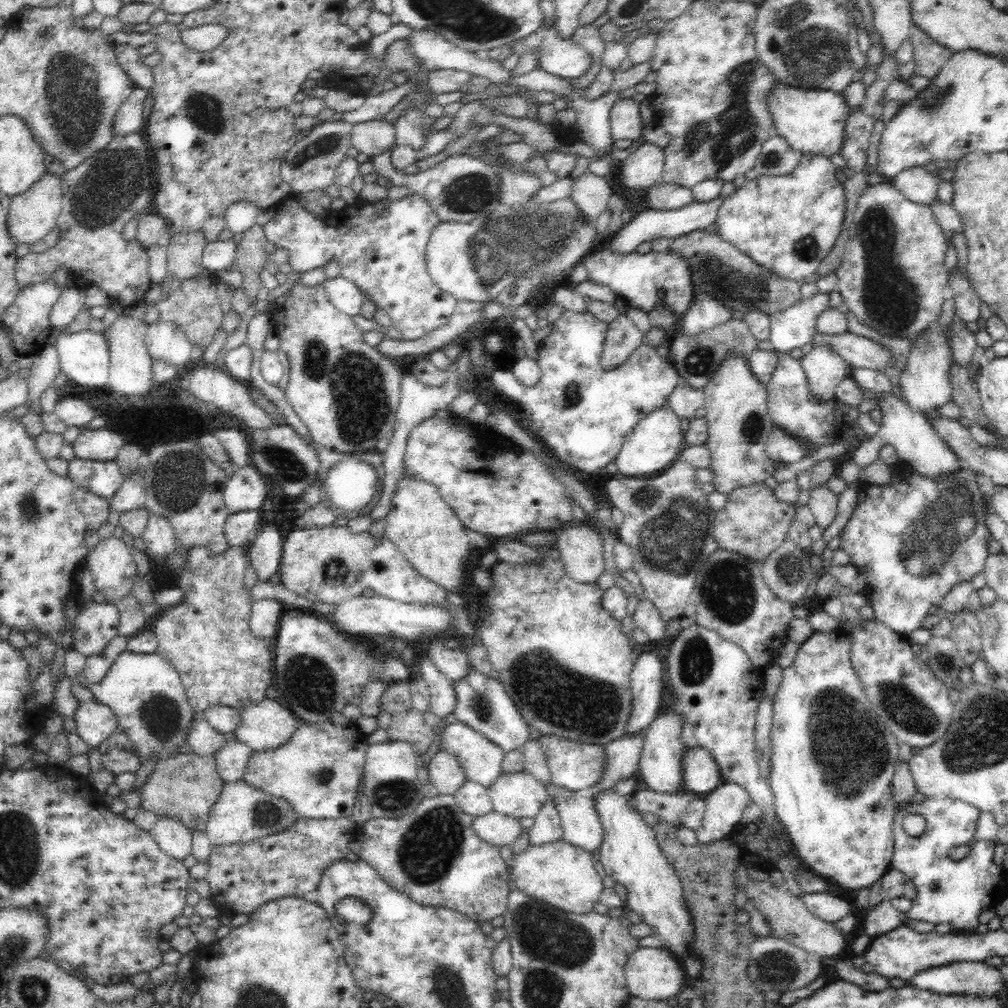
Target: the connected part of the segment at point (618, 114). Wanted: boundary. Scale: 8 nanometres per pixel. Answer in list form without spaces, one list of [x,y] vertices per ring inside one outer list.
[[[618,98],[610,108],[610,136],[613,145],[618,140],[636,140],[641,134],[639,102],[630,98]]]

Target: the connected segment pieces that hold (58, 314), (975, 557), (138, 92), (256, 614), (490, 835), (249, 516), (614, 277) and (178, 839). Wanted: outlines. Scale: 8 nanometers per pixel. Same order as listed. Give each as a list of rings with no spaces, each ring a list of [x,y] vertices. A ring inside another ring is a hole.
[[[82,286],[65,287],[50,312],[50,322],[53,328],[68,325],[80,310],[86,305],[86,292]]]
[[[897,465],[894,474],[892,476],[892,482],[884,485],[870,485],[866,484],[859,492],[857,504],[852,511],[851,517],[848,519],[848,523],[843,529],[844,541],[840,548],[850,556],[851,564],[856,566],[856,569],[866,577],[867,584],[872,588],[870,592],[870,601],[872,604],[872,611],[874,611],[874,620],[883,622],[890,630],[897,632],[898,634],[909,636],[920,628],[925,628],[924,621],[928,617],[930,608],[935,606],[939,608],[942,600],[946,594],[950,592],[956,584],[959,582],[970,581],[976,574],[983,573],[984,562],[988,558],[988,539],[990,533],[988,529],[984,527],[984,513],[983,513],[983,493],[979,490],[980,487],[972,480],[972,477],[966,473],[963,469],[958,472],[952,472],[944,478],[924,478],[914,474],[910,468]]]
[[[135,87],[129,98],[121,104],[115,119],[114,136],[141,131],[144,124],[144,102],[150,96],[150,90]]]
[[[258,600],[251,607],[250,627],[254,635],[274,640],[285,606],[276,600]]]
[[[495,811],[485,816],[473,817],[472,825],[480,838],[500,849],[503,846],[510,847],[524,832],[519,819],[506,817]]]
[[[260,510],[230,513],[224,527],[228,545],[236,548],[250,545],[261,519]]]
[[[603,246],[582,258],[582,262],[586,265],[588,279],[609,286],[618,297],[630,303],[632,308],[648,312],[658,305],[666,305],[676,315],[682,316],[695,298],[696,292],[690,279],[691,272],[688,270],[686,261],[675,252],[666,250],[661,253],[650,251],[640,254],[634,251],[622,254]],[[660,291],[665,292],[662,300],[657,298]]]
[[[157,818],[149,830],[162,852],[174,860],[186,860],[192,854],[191,832],[176,818]]]

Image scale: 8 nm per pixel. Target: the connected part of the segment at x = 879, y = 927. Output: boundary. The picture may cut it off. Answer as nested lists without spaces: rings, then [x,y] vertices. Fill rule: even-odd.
[[[886,898],[867,912],[863,923],[864,932],[867,936],[874,938],[900,926],[901,918],[902,913],[898,912],[892,905],[892,901]]]

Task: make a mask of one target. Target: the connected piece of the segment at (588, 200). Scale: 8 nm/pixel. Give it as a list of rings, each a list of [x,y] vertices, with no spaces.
[[[586,170],[582,178],[573,180],[571,198],[583,220],[594,223],[602,212],[606,212],[614,190],[615,186],[606,177],[598,178]]]

